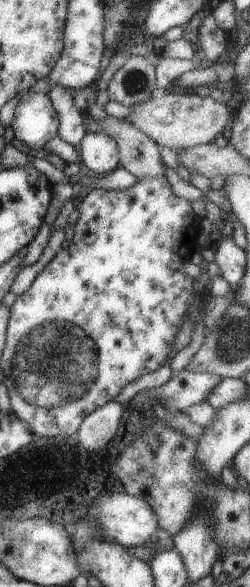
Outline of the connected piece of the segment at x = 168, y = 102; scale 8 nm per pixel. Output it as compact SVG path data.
M168 92L163 97L159 95L146 102L141 102L140 105L136 105L136 109L125 119L130 121L136 129L146 133L155 143L158 143L158 146L162 145L162 147L176 149L176 152L181 153L188 148L213 143L219 134L222 135L230 116L231 105L228 101L220 103L212 99L212 97L200 97L200 95L191 93Z

